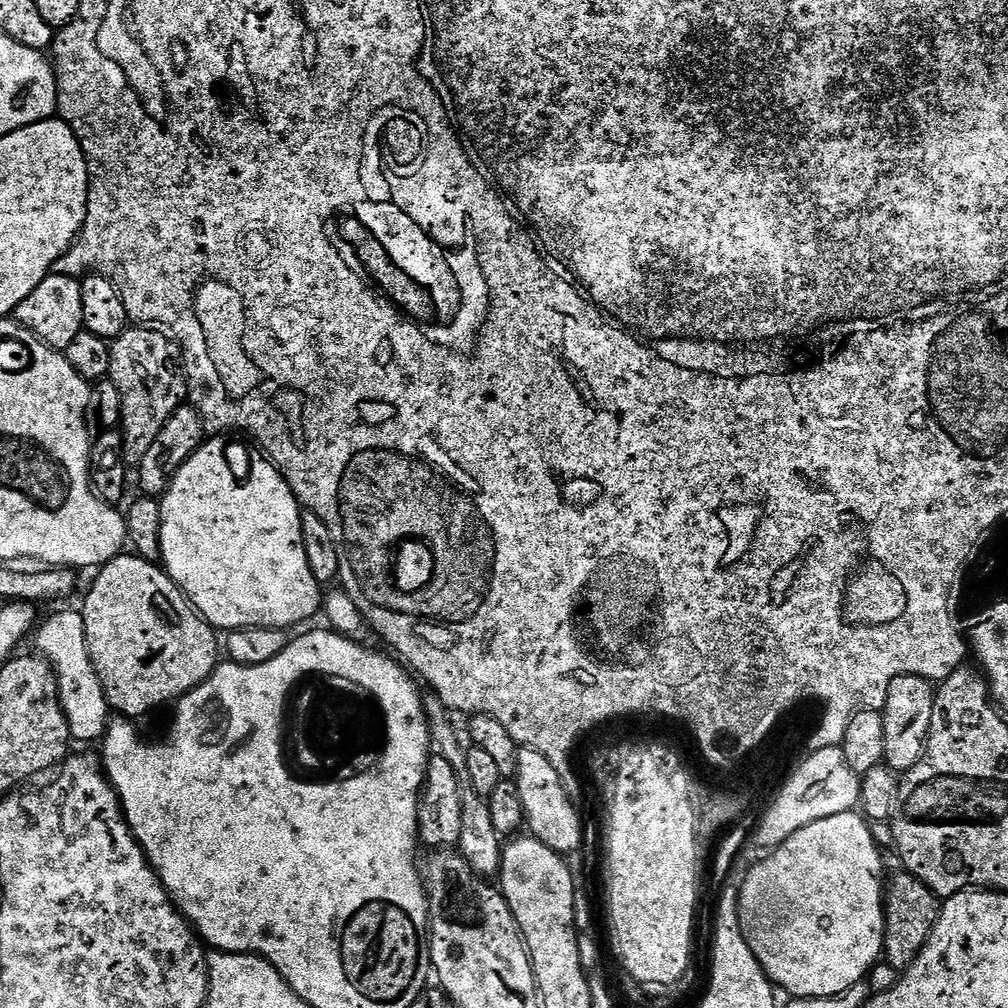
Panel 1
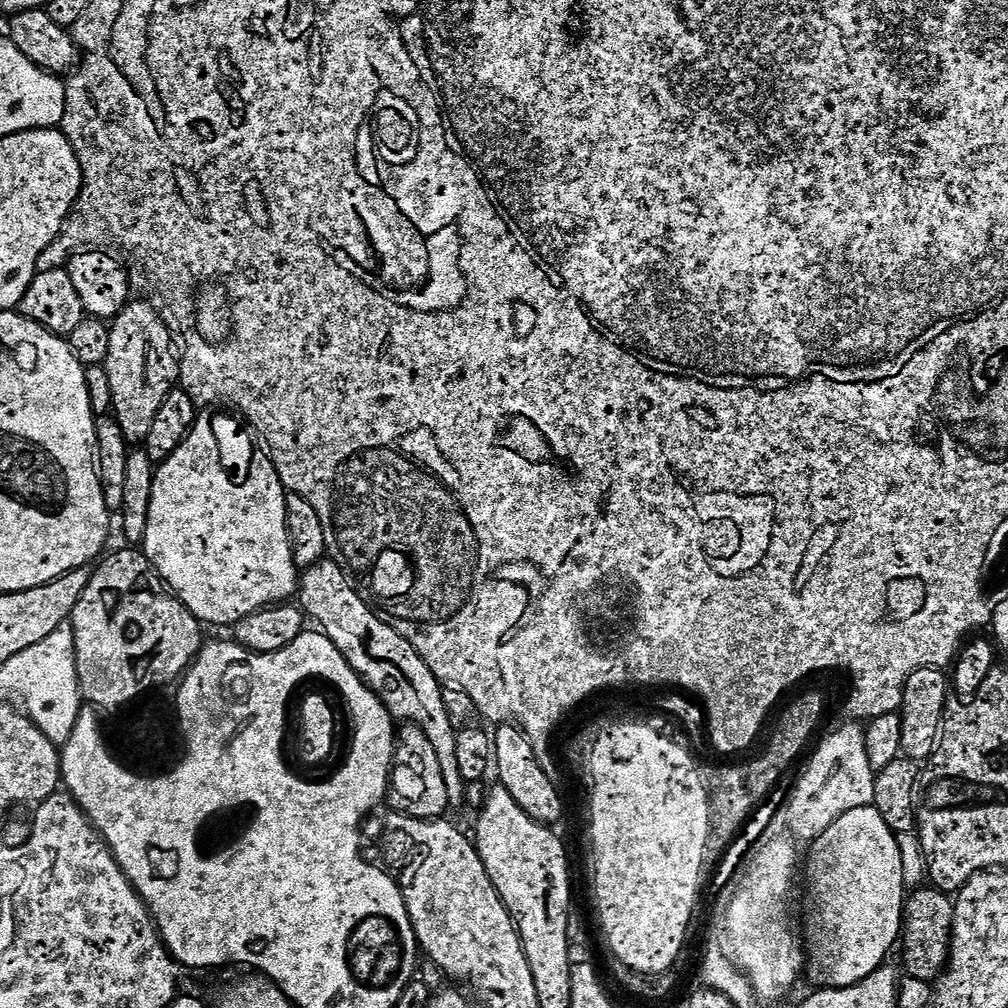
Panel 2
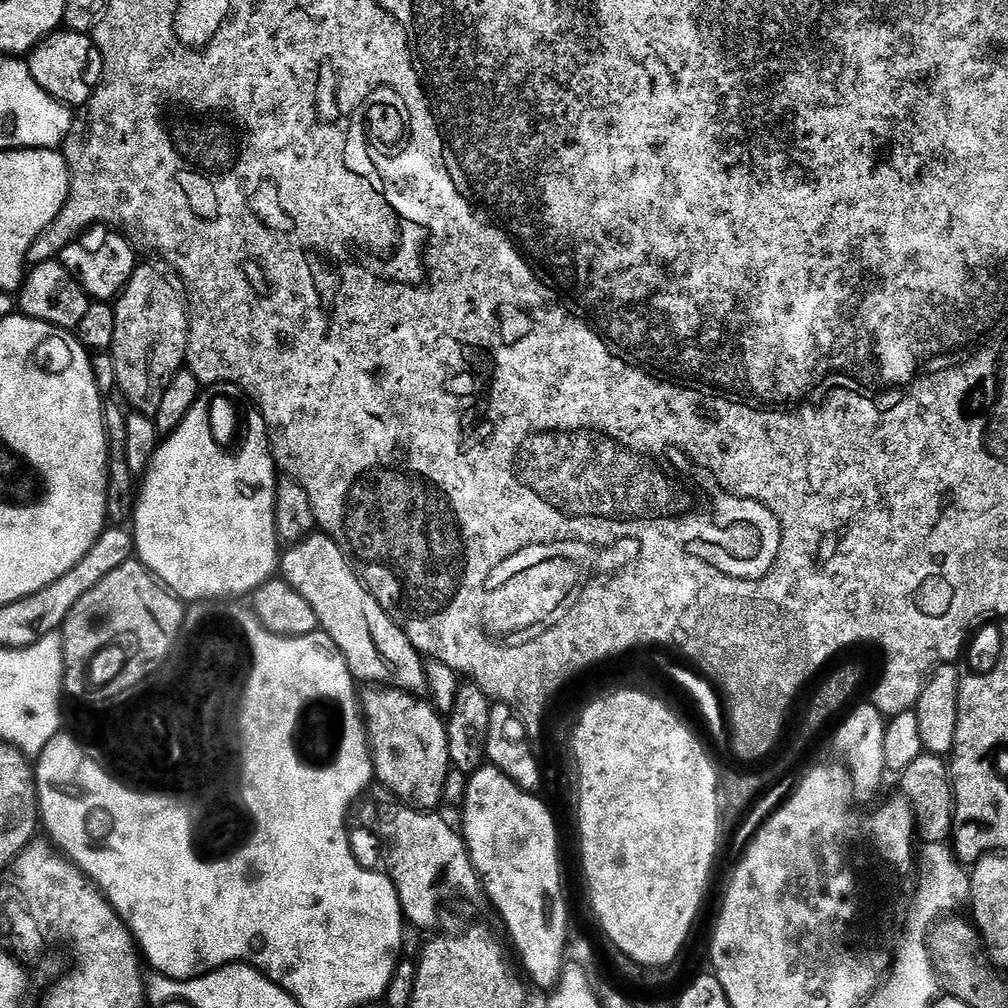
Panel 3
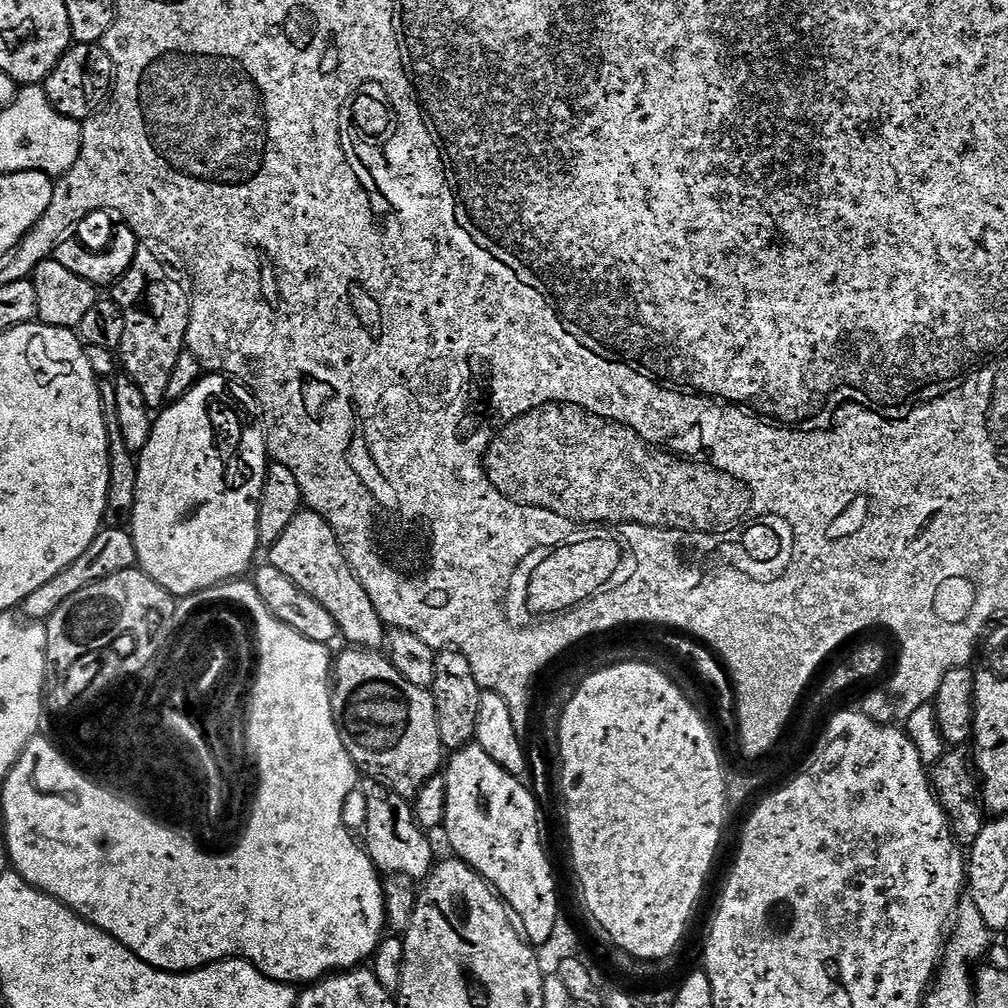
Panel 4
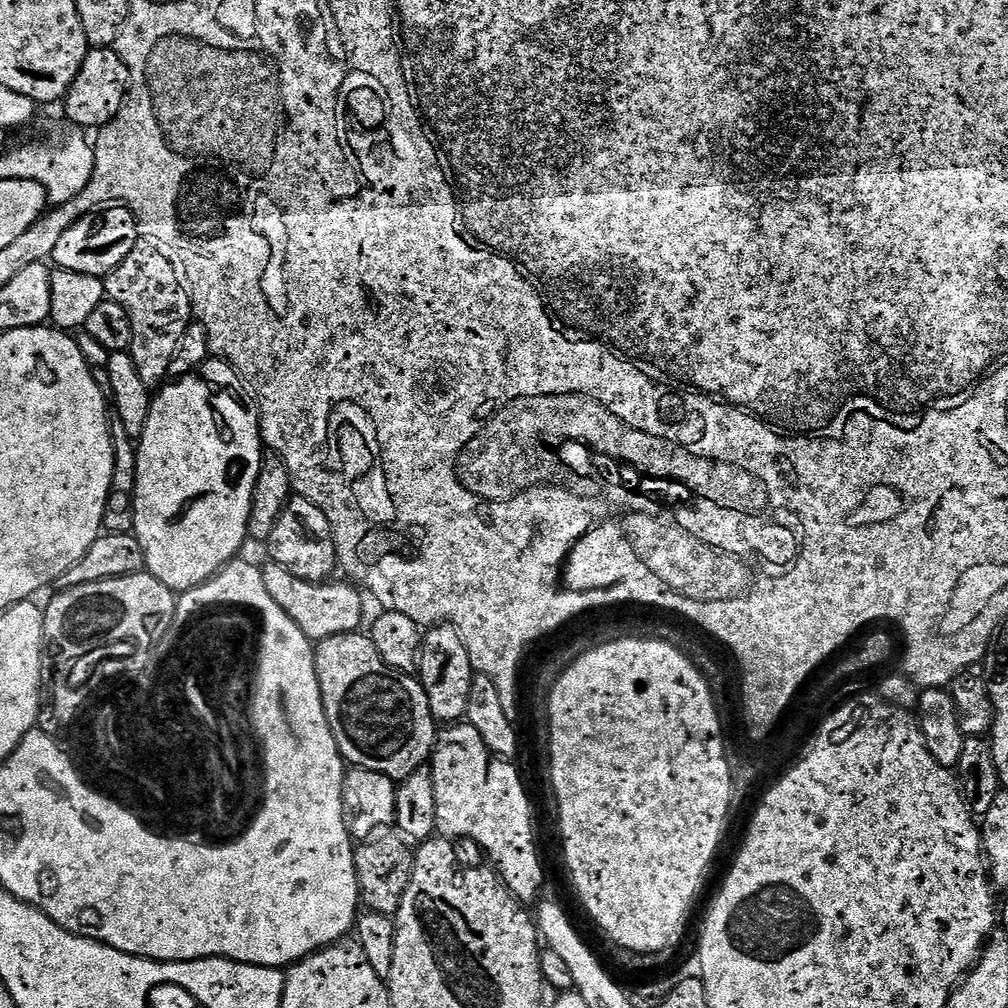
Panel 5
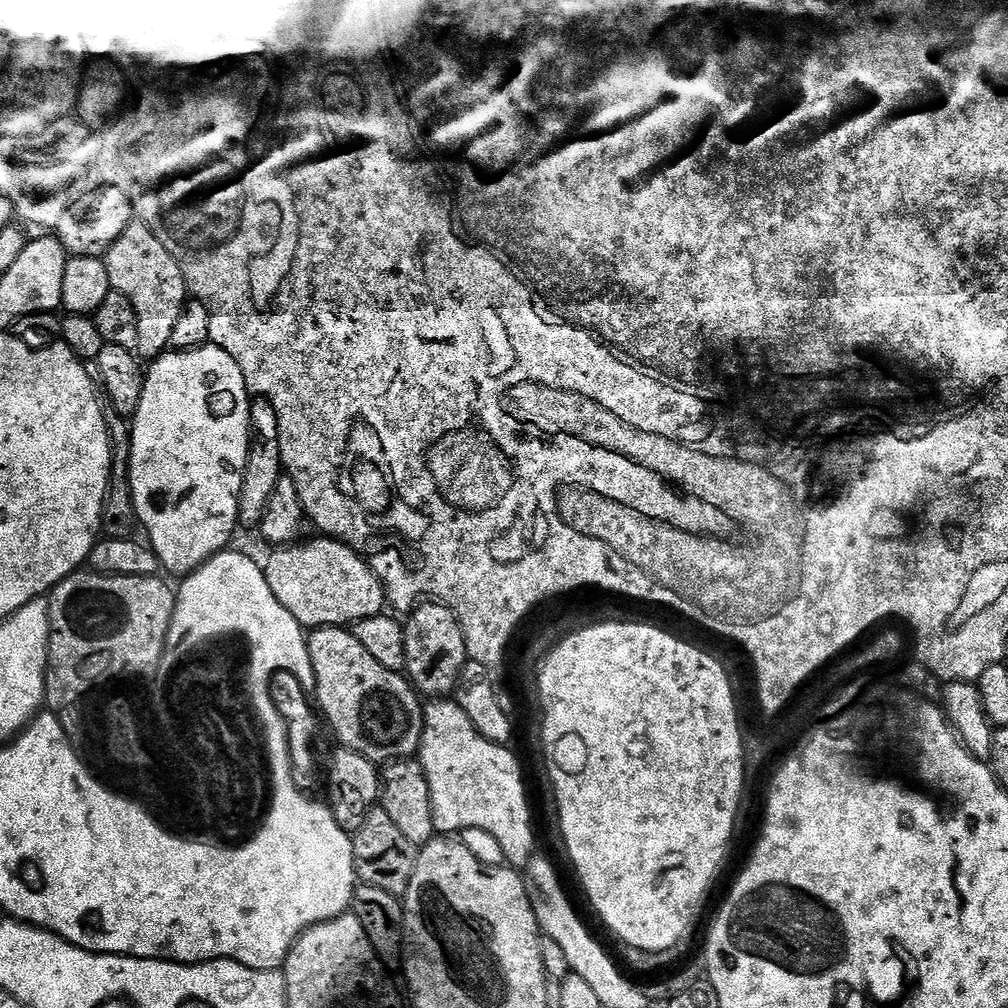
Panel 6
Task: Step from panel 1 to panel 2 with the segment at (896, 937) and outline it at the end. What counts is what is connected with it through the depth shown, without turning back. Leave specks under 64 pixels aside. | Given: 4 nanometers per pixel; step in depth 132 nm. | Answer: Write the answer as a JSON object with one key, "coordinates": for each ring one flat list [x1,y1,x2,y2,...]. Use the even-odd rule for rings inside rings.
{"coordinates":[[935,886,919,887,916,893,907,897,904,906,904,927,902,929,902,948,904,944,903,971,916,979,935,982,940,979,952,950,952,927,954,926,953,897]]}

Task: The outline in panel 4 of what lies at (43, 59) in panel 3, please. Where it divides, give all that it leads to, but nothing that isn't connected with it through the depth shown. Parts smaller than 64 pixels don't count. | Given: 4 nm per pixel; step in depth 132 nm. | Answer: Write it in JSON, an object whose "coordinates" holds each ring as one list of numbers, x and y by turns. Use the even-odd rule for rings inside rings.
{"coordinates":[[73,43,66,55,60,59,58,66,44,79,44,93,53,106,66,118,83,122,95,116,107,105,114,83,114,73,110,54,100,44]]}

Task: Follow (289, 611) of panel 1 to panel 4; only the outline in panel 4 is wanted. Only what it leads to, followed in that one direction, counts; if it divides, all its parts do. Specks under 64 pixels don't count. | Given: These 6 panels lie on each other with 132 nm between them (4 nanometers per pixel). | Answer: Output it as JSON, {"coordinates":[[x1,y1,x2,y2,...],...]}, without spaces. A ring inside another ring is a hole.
{"coordinates":[[208,374,182,399,171,401,155,417,150,442,139,452,136,465,138,494,130,531,142,571,174,598,243,577,260,548,258,510,269,463,265,417,256,395,240,381]]}

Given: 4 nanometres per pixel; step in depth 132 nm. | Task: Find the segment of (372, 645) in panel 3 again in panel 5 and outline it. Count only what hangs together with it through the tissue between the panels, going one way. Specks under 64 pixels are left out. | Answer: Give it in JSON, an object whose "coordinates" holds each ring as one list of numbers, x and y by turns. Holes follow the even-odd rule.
{"coordinates":[[303,498,289,500,274,530,268,535,266,547,271,563,286,566,290,574,302,578,311,584,327,581,328,576,338,568,338,555,336,552,336,535,332,533,332,523,314,502]]}

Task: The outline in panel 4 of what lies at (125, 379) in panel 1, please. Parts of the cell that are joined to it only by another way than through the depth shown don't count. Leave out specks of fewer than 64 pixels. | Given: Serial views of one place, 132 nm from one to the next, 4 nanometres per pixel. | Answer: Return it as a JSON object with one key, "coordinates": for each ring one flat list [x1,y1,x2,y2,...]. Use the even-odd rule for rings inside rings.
{"coordinates":[[140,240,136,246,134,262,126,270,126,274,117,280,111,289,111,299,122,310,126,318,126,334,122,334,122,346,118,350,118,364,123,375,129,376,142,390,142,398,146,398,148,407,160,410,165,407,168,400,168,387,170,386,170,374,174,374,174,362,178,362,181,352,185,351,188,339,188,323,192,317,192,301,187,287,184,288,172,277,168,264,160,256,166,258,173,255,170,246,157,244,151,240]]}

